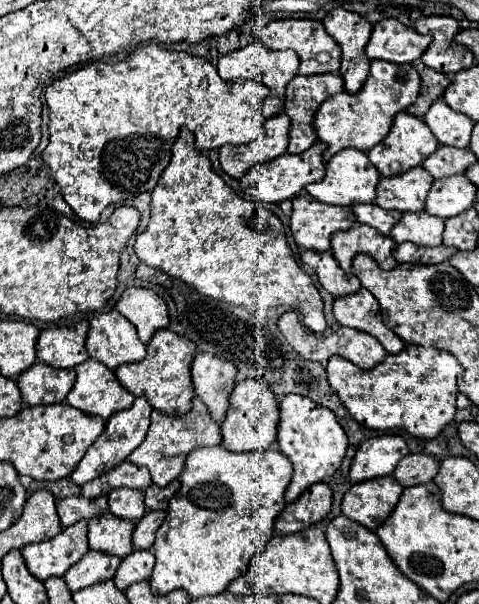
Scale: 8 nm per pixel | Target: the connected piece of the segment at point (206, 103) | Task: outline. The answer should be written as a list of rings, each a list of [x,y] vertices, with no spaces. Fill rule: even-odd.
[[[148,44],[138,48],[126,60],[114,64],[92,62],[54,80],[46,88],[50,142],[42,152],[42,158],[50,166],[52,178],[60,186],[60,194],[74,214],[96,224],[106,206],[150,192],[156,186],[162,170],[170,162],[170,146],[178,136],[180,126],[194,132],[198,150],[212,150],[224,144],[238,146],[262,136],[266,132],[262,116],[262,100],[266,94],[268,88],[254,80],[222,80],[216,66],[204,58],[188,52],[168,52],[156,44]]]

